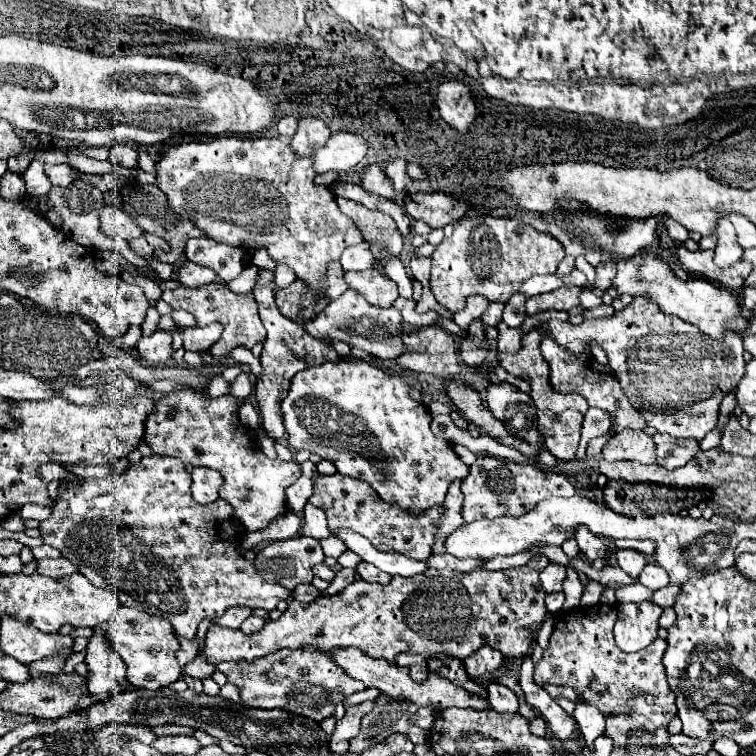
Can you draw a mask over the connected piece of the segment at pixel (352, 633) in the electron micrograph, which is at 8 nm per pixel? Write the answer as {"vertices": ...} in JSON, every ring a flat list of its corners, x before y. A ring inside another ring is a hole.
{"vertices":[[539,556,531,560,527,566,489,572,489,570,473,570,473,572,453,572,453,570,435,570,429,568,417,576,393,576,389,584,369,584,363,580,355,580,343,592,335,596,319,596,315,602,291,602,289,608,277,618,267,620,267,624,255,634,243,634,241,630,229,630,217,624,211,624,205,636,205,652,207,662,217,664,223,660,255,660,279,648,307,648,307,650,331,650,335,646,355,646,369,654,371,658,383,658,395,664,395,656,401,652,423,654,423,658,431,658,431,654,451,654,453,658,467,658,479,650,479,646,491,646,499,650,509,660,523,660,533,642,535,634,545,620,545,594,543,586,539,586,539,574,547,566,547,558]]}

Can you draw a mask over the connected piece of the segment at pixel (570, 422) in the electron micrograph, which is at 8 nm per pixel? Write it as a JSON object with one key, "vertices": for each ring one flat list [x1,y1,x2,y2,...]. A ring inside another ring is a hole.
{"vertices":[[537,410,537,430,543,438,543,446,559,460,567,462,575,458,581,438,583,414,565,410,563,414,551,414,551,410]]}

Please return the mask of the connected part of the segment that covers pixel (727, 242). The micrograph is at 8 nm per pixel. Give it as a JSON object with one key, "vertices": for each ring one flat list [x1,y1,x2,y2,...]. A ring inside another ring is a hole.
{"vertices":[[725,218,719,220,715,236,717,236,717,246,715,246,715,264,717,266,725,268,725,266,731,266,737,260,741,260,743,250,737,244,735,230,733,230,729,220,725,220]]}

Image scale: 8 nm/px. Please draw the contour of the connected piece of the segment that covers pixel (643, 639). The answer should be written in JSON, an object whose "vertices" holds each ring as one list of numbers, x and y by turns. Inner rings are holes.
{"vertices":[[631,602,617,604,617,622,613,628,615,644,623,652,637,652,649,646,657,638,661,606,653,602]]}

